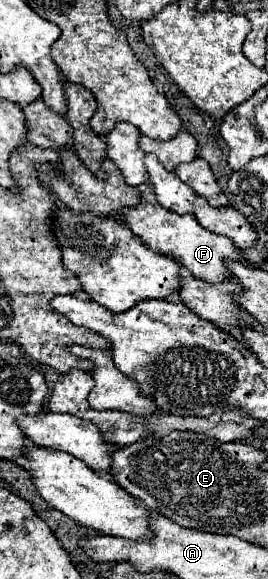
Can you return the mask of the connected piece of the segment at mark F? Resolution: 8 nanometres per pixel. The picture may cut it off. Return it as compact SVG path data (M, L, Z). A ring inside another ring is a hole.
M142 188L140 204L136 208L128 208L124 218L126 218L128 228L136 236L140 236L146 242L148 248L152 248L152 250L156 250L160 254L168 254L168 256L176 258L196 278L210 280L210 282L224 282L224 280L234 278L232 272L228 272L228 268L224 266L224 260L234 260L234 262L252 266L252 262L248 262L244 258L244 254L232 244L232 240L202 228L192 214L180 216L180 214L172 214L172 212L164 210L156 202L156 196L154 196L152 188Z

